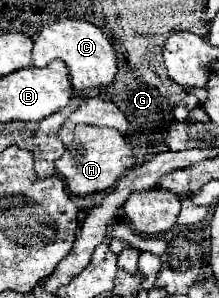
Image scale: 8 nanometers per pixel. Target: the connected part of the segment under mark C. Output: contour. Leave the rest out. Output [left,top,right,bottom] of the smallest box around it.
[34,18,118,90]

